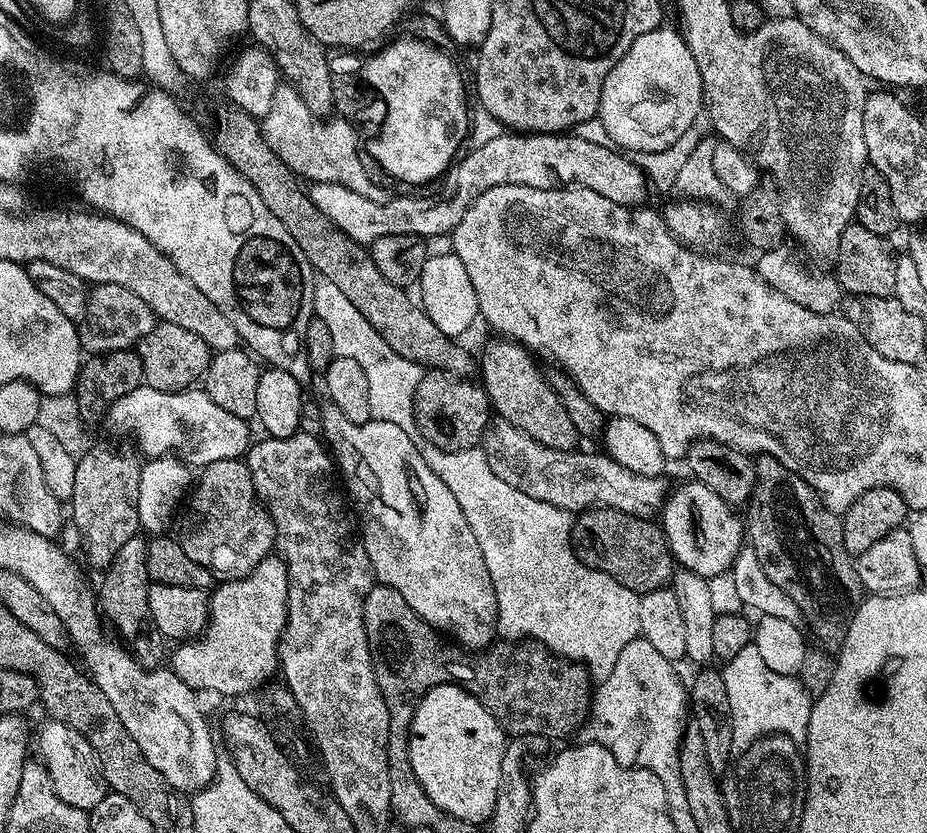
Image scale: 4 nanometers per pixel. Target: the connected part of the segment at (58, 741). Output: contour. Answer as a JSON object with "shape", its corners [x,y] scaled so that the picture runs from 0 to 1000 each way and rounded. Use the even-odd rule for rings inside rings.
{"shape":[[[52,862],[44,872],[43,880],[37,884],[37,903],[40,903],[47,922],[52,927],[52,933],[56,936],[56,946],[71,963],[81,970],[98,972],[110,963],[114,953],[112,932],[108,927],[108,916],[104,909],[104,902],[93,891],[84,876],[71,872],[67,867]]]}

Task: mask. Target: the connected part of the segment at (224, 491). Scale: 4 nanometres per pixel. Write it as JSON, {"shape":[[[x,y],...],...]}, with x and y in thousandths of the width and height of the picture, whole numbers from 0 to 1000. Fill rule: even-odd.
{"shape":[[[262,551],[227,555],[215,563],[214,571],[216,577],[213,581],[210,577],[206,587],[203,616],[192,640],[196,660],[201,660],[214,679],[222,679],[230,693],[238,697],[260,696],[294,661],[298,634],[293,621],[277,600],[272,565]]]}

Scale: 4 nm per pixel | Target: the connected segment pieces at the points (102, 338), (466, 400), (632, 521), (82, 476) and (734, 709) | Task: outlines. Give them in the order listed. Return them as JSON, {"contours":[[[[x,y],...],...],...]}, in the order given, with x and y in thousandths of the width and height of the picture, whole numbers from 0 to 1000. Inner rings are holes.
{"contours":[[[[106,341],[96,349],[95,366],[84,389],[86,415],[99,425],[141,419],[153,406],[157,406],[157,401],[162,401],[169,388],[166,372],[162,372],[162,367],[157,367],[157,363],[149,358],[149,353],[136,348],[136,343]]],[[[469,444],[454,454],[447,473],[447,497],[449,517],[456,527],[487,543],[515,537],[521,529],[522,516],[529,508],[529,486],[521,465],[509,459],[505,454],[484,451]]],[[[641,610],[627,615],[617,630],[617,659],[626,675],[662,694],[672,706],[688,713],[717,705],[726,695],[727,673],[711,628],[681,619],[661,610]]],[[[99,538],[83,551],[76,624],[91,642],[91,663],[96,675],[107,684],[115,683],[127,660],[152,637],[149,617],[152,558],[152,553],[147,553],[140,544],[124,543],[121,538]]],[[[814,771],[804,776],[793,790],[784,792],[779,810],[795,899],[805,899],[824,884],[838,881],[851,884],[860,891],[871,890],[878,836],[867,827],[866,815],[835,809],[835,804],[831,804],[831,800],[826,800],[826,794],[818,785]]]]}

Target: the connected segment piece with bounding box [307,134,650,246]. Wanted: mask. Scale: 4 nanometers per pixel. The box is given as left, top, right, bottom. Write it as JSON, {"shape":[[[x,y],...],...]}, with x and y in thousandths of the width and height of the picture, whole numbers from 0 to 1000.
{"shape":[[[542,161],[508,180],[510,182],[501,193],[496,192],[482,208],[478,217],[479,232],[471,240],[424,234],[414,245],[399,242],[399,238],[391,238],[391,233],[382,233],[382,228],[356,218],[337,221],[331,232],[339,247],[360,271],[365,271],[369,281],[378,285],[383,293],[394,295],[401,294],[408,286],[425,282],[482,285],[494,267],[498,267],[498,257],[503,257],[505,248],[533,223],[635,226],[649,233],[649,238],[658,238],[658,242],[667,242],[676,250],[694,246],[701,232],[699,212],[685,191],[670,185],[663,176],[628,167],[625,161]]]}

